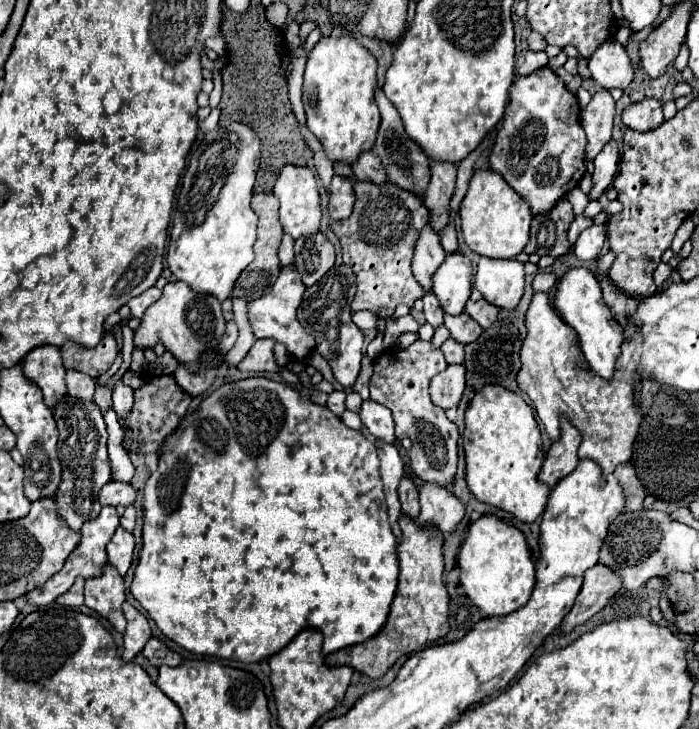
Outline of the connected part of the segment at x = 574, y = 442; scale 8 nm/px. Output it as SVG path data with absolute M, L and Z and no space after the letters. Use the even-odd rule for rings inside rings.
M561 418L561 436L557 442L551 444L547 458L543 462L543 468L539 472L539 480L545 482L549 488L553 488L563 476L575 470L579 458L577 448L581 444L581 434L567 418Z

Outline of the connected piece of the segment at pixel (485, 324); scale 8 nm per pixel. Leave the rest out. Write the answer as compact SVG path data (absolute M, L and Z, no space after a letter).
M477 300L477 302L467 302L467 306L465 306L465 312L483 328L483 330L487 330L495 320L497 320L497 314L499 314L499 310L495 308L495 306L491 306L489 302L485 302L485 300Z

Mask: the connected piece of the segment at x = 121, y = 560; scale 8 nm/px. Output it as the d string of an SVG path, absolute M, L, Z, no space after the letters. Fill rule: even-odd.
M119 526L117 532L113 534L113 538L107 544L107 556L109 556L109 564L113 564L119 570L121 576L125 576L125 572L131 566L133 548L135 548L133 534Z

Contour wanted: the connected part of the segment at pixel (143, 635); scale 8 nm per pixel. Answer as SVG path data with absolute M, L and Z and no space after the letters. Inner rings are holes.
M129 602L123 604L123 612L125 612L125 618L127 618L123 660L131 662L143 650L145 642L151 638L151 628L149 628L149 620L139 610L135 610Z

